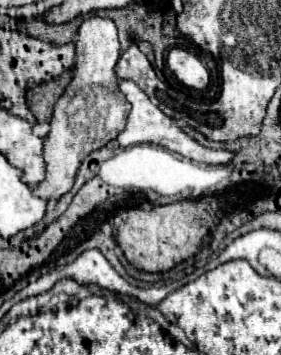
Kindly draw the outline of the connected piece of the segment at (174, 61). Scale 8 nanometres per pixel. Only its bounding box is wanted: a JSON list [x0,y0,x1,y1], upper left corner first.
[166,48,210,90]

